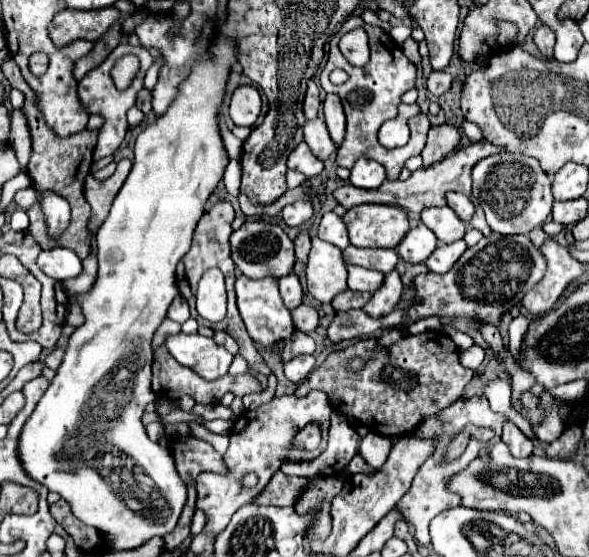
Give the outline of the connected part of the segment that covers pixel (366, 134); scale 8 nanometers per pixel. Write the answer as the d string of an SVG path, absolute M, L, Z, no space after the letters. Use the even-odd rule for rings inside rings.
M351 16L347 18L339 32L331 38L329 42L329 60L327 60L327 66L323 68L321 72L321 88L325 92L335 92L339 94L343 106L345 106L345 116L347 116L347 134L345 134L345 140L343 144L339 146L337 150L337 164L343 166L343 168L353 168L355 160L359 156L367 156L367 158L375 158L379 164L385 166L387 170L387 178L389 180L397 180L399 172L403 170L403 164L407 158L411 156L419 156L421 150L425 148L425 142L427 142L427 132L431 128L429 124L429 118L425 114L417 114L413 118L409 118L409 128L411 128L411 138L405 146L401 148L383 148L377 140L377 132L381 128L381 124L389 118L395 118L397 116L397 106L401 104L401 94L411 90L415 86L415 78L417 78L417 66L403 54L403 50L399 48L399 44L387 34L383 32L379 26L365 26L367 34L369 34L369 48L371 48L371 58L365 66L361 68L355 68L347 62L347 58L341 54L341 50L337 48L337 42L339 38L347 32L347 30L353 30L357 26L365 26L361 22L359 16ZM333 68L341 68L349 74L349 80L341 86L335 86L329 82L329 74Z

